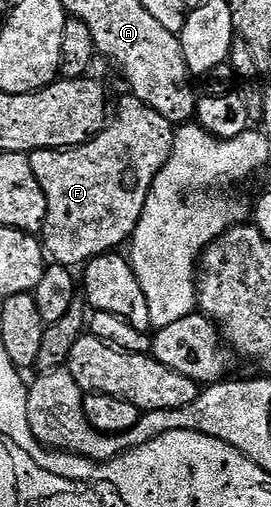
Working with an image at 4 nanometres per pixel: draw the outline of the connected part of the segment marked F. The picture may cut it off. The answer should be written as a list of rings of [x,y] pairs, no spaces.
[[[126,95],[121,106],[116,106],[111,120],[97,136],[76,145],[74,149],[37,149],[29,157],[49,203],[49,214],[43,230],[43,244],[59,265],[84,266],[104,253],[120,250],[132,238],[135,227],[143,215],[151,183],[163,171],[173,150],[174,122],[137,97]]]

